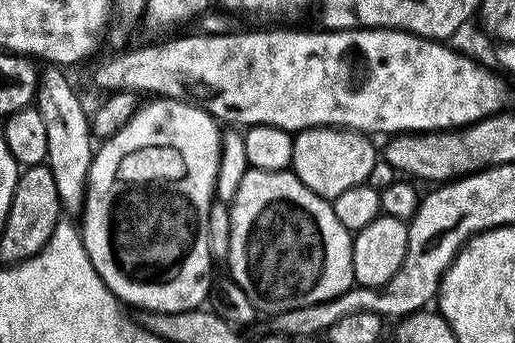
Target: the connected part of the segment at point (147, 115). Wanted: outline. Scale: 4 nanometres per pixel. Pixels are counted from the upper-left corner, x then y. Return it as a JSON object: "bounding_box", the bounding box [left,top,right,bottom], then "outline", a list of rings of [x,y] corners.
{"bounding_box":[78,98,222,312],"outline":[[[152,98],[147,101],[149,104],[141,103],[137,107],[136,112],[130,118],[130,122],[126,122],[126,126],[122,126],[122,130],[118,130],[112,136],[107,137],[103,141],[104,144],[95,149],[92,165],[90,166],[90,174],[88,175],[88,189],[84,195],[84,207],[82,209],[82,217],[84,221],[79,221],[78,227],[80,230],[80,236],[84,240],[86,246],[86,254],[90,254],[90,262],[94,262],[94,270],[98,270],[98,274],[102,278],[102,282],[106,282],[106,286],[111,292],[116,295],[117,300],[123,302],[125,305],[131,306],[133,304],[136,310],[147,310],[149,312],[181,312],[182,310],[190,310],[191,308],[199,308],[209,299],[209,289],[212,287],[214,281],[214,274],[212,274],[212,268],[214,268],[214,261],[210,252],[210,238],[207,232],[207,222],[210,218],[210,210],[214,201],[217,199],[216,195],[216,179],[218,178],[219,158],[220,158],[220,143],[222,128],[218,123],[216,117],[209,114],[205,108],[201,108],[198,104],[193,104],[187,100],[166,100],[163,98]]]}

